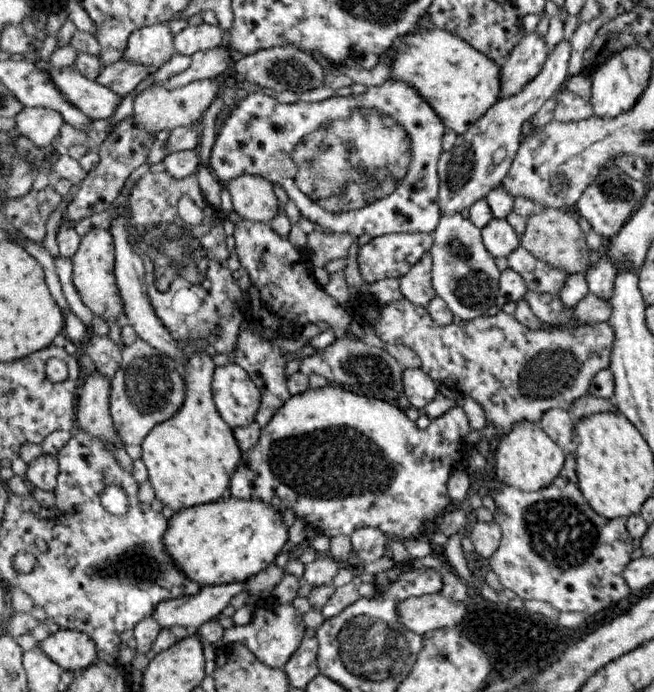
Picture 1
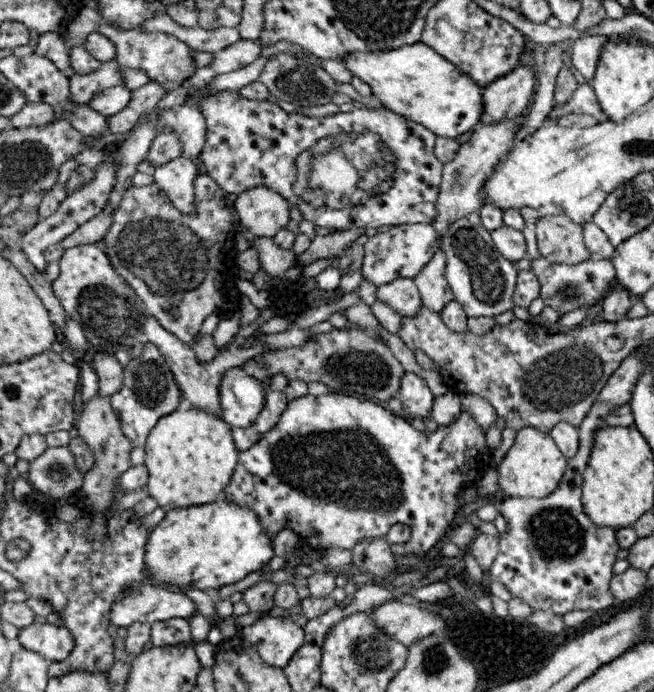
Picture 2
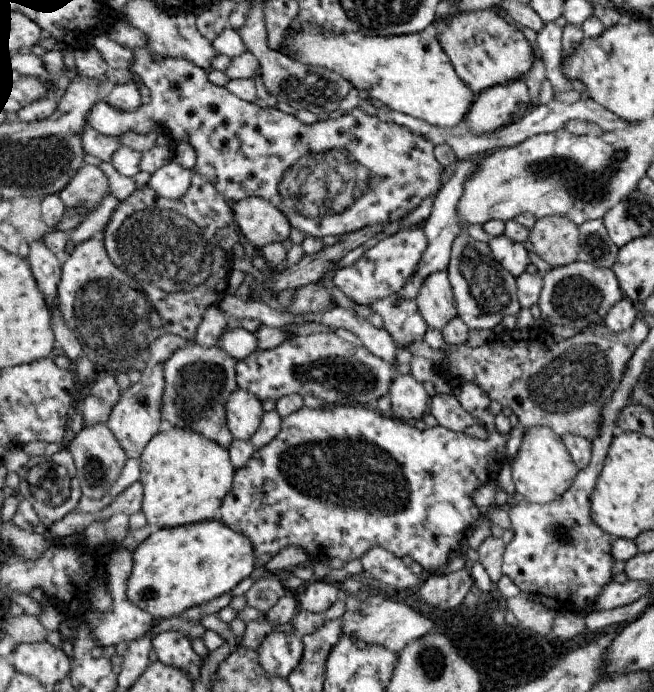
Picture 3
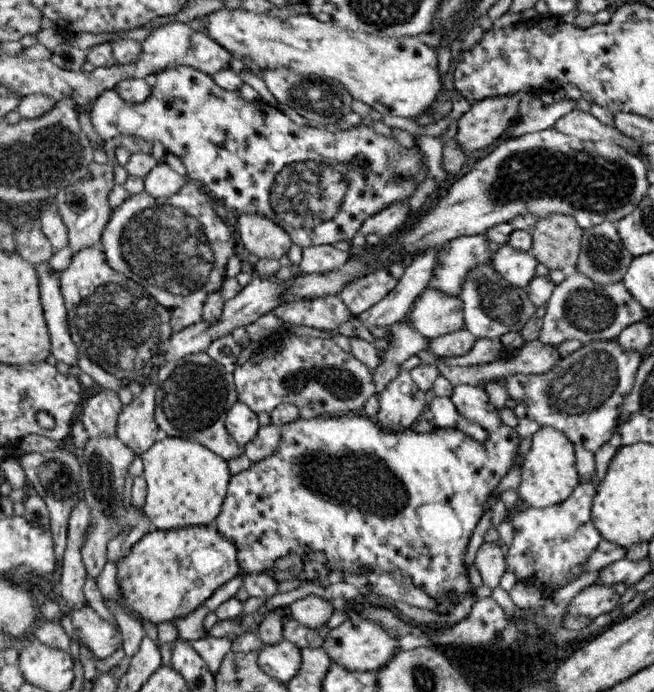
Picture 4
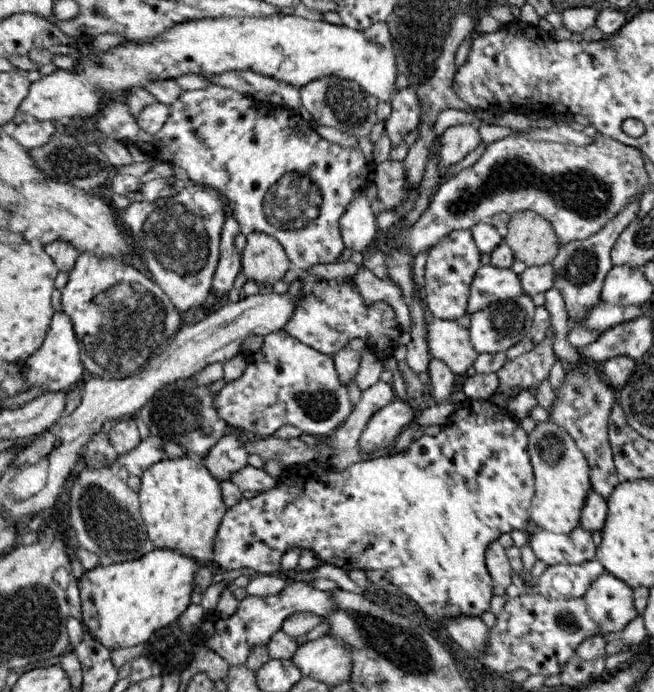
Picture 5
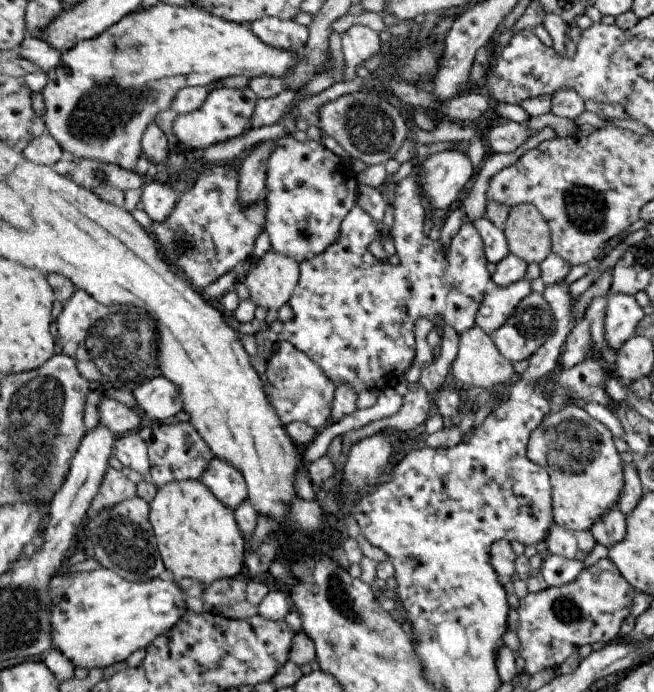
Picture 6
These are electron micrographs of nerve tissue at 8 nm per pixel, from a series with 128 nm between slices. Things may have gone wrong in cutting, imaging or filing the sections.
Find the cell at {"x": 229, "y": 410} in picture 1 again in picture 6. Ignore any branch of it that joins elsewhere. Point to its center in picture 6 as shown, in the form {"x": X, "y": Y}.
{"x": 228, "y": 483}

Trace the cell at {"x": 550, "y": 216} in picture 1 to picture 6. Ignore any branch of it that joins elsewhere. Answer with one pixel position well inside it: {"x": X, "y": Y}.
{"x": 529, "y": 236}

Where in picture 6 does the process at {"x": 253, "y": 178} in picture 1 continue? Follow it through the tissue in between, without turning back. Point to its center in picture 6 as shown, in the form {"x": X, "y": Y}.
{"x": 273, "y": 283}

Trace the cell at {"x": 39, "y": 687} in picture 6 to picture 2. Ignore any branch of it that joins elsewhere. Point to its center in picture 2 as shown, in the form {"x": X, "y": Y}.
{"x": 55, "y": 642}

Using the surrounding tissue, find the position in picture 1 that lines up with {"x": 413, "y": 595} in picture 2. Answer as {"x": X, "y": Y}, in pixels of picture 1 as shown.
{"x": 417, "y": 590}

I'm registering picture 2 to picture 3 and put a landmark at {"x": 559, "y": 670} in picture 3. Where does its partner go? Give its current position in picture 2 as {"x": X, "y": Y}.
{"x": 553, "y": 668}

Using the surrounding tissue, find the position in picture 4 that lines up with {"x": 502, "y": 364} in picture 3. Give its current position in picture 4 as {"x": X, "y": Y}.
{"x": 504, "y": 366}

